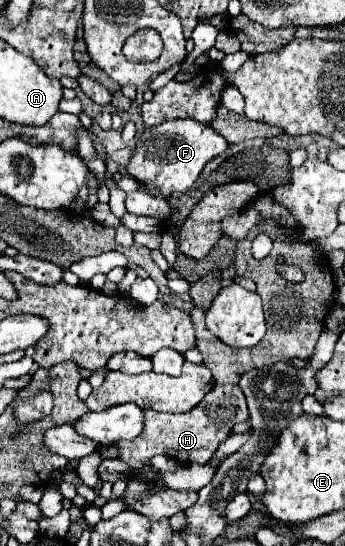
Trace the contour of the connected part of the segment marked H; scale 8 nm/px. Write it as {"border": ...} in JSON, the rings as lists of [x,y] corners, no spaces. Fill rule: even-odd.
{"border":[[[225,384],[215,386],[191,412],[187,414],[165,414],[155,410],[145,410],[145,428],[135,440],[122,440],[115,443],[119,450],[119,459],[135,471],[149,466],[151,458],[157,454],[167,454],[175,458],[179,464],[199,462],[205,464],[219,444],[229,438],[235,424],[245,422],[249,418],[245,396],[239,386]]]}

